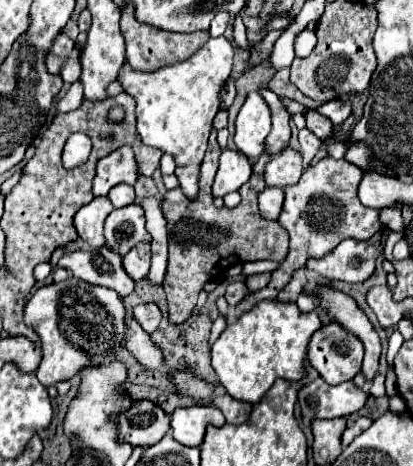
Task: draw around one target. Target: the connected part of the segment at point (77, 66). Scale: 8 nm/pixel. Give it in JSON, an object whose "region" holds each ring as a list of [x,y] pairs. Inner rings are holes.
{"region":[[[67,59],[67,63],[61,69],[63,81],[71,85],[71,83],[79,81],[79,75],[81,75],[81,63],[79,63],[79,59]]]}

